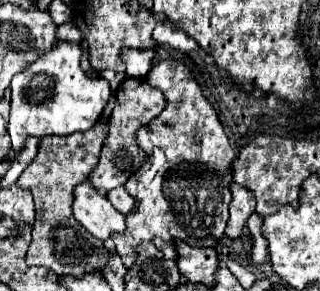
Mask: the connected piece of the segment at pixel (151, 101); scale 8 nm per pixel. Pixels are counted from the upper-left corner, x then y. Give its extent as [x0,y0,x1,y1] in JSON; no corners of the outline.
[90,78,166,192]

